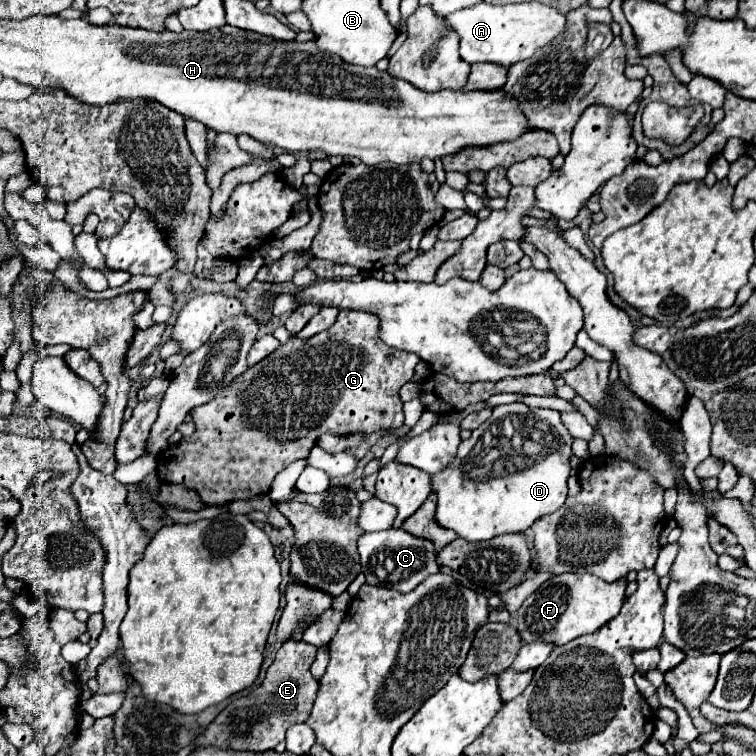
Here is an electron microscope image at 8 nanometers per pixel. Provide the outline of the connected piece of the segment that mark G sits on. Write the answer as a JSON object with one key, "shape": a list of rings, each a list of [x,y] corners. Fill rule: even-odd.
{"shape":[[[339,310],[339,316],[329,330],[323,330],[323,332],[315,334],[313,338],[307,338],[307,340],[299,340],[297,336],[293,336],[293,338],[289,338],[287,344],[281,344],[271,356],[267,356],[259,364],[247,368],[247,372],[237,376],[227,388],[221,388],[221,392],[211,402],[191,410],[191,416],[193,416],[193,422],[195,422],[195,434],[183,436],[179,444],[169,446],[161,454],[157,454],[157,476],[159,476],[159,480],[161,482],[173,482],[173,484],[187,484],[187,488],[195,488],[195,492],[199,492],[199,496],[203,498],[203,502],[207,506],[225,506],[225,504],[235,502],[235,500],[247,500],[247,498],[253,498],[253,496],[267,494],[273,478],[283,468],[287,468],[291,462],[307,458],[321,434],[349,436],[349,434],[357,434],[357,432],[371,434],[371,432],[377,432],[377,430],[401,428],[403,426],[403,402],[399,400],[399,388],[413,378],[419,358],[411,352],[399,352],[395,348],[387,348],[377,336],[377,330],[379,330],[377,324],[379,324],[379,320],[375,320],[375,316],[371,316],[367,312]]]}

